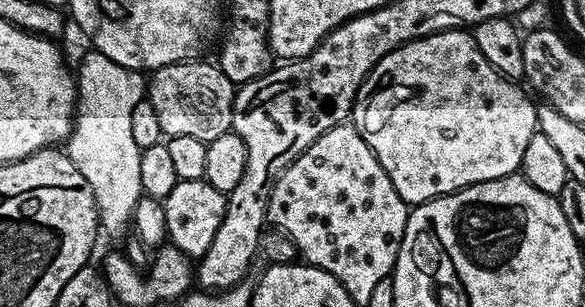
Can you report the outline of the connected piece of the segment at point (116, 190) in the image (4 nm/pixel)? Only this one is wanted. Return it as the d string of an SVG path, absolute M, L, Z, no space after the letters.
M88 51L88 54L80 61L80 77L78 73L76 95L75 117L72 122L72 131L66 138L66 152L74 163L74 167L82 171L82 179L86 179L94 195L98 225L103 236L105 233L108 237L120 237L124 233L124 228L129 228L132 212L144 192L142 163L140 162L142 150L134 143L134 134L130 132L130 111L134 111L134 107L138 107L138 103L145 100L146 81L137 70L122 67L122 63L114 63L114 59L101 53Z

